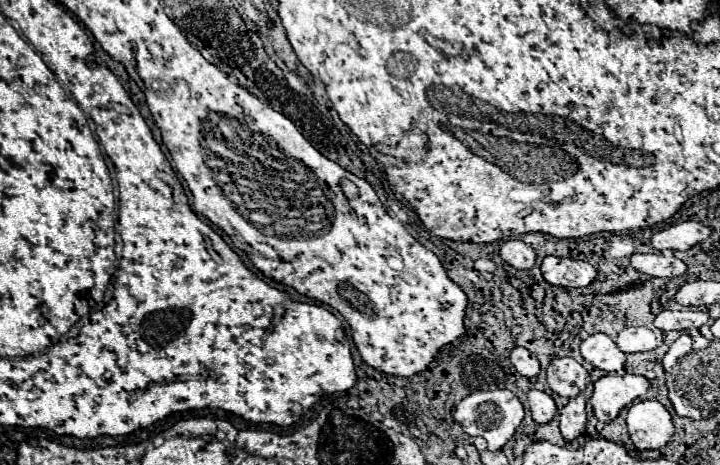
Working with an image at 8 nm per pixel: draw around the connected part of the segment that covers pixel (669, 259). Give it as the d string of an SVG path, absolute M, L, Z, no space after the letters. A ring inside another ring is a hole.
M633 253L631 255L631 265L639 273L645 273L649 277L679 277L687 271L687 265L673 257L673 253Z

